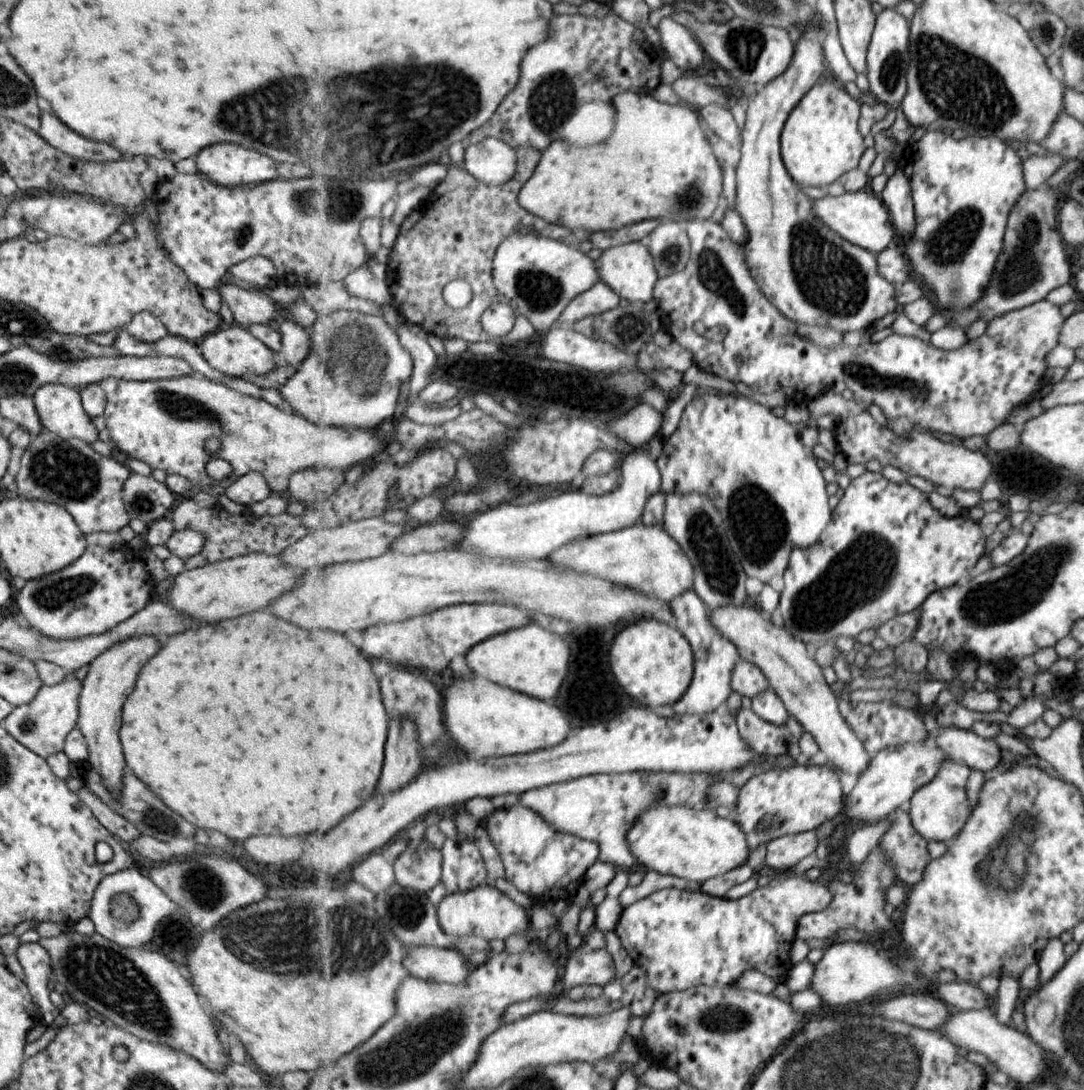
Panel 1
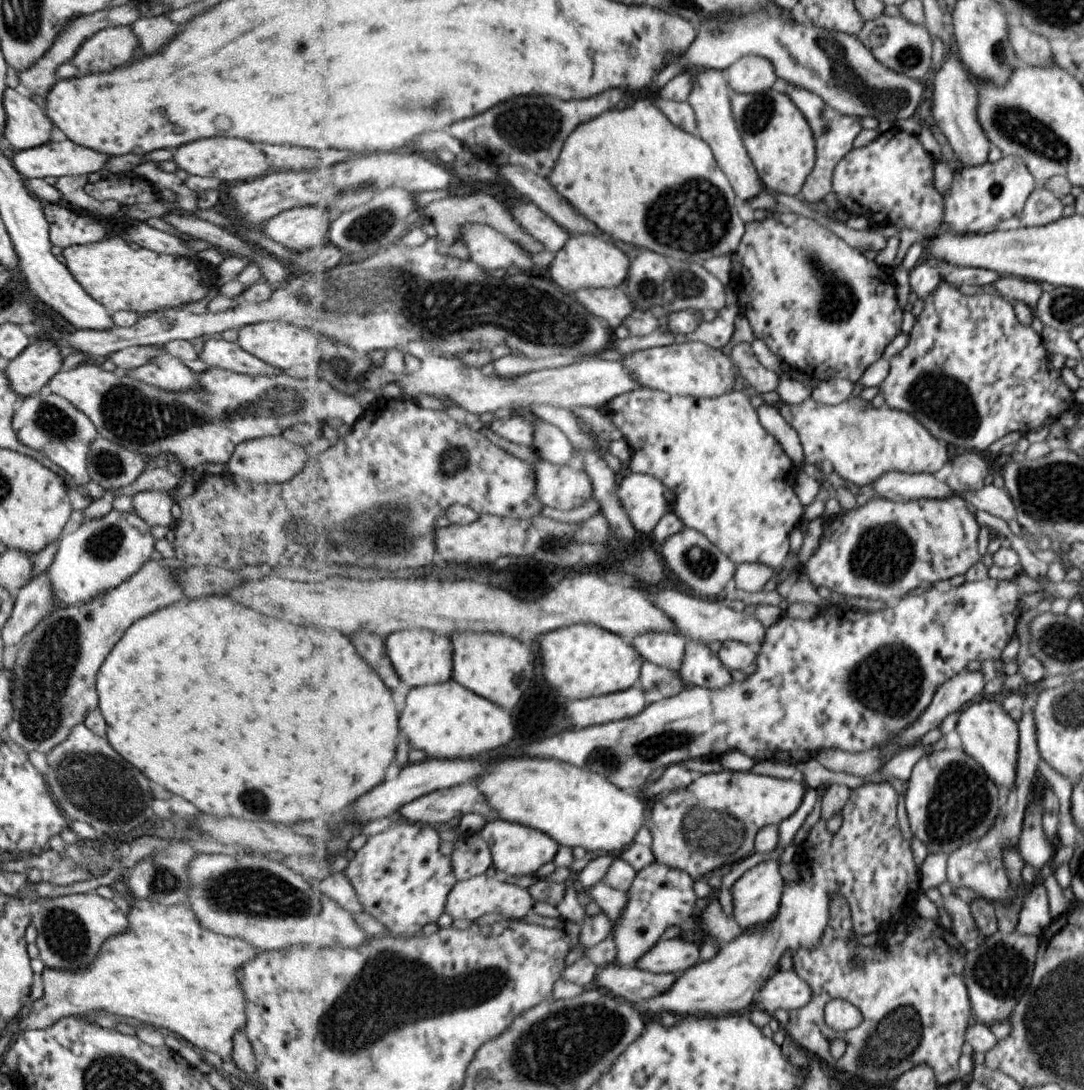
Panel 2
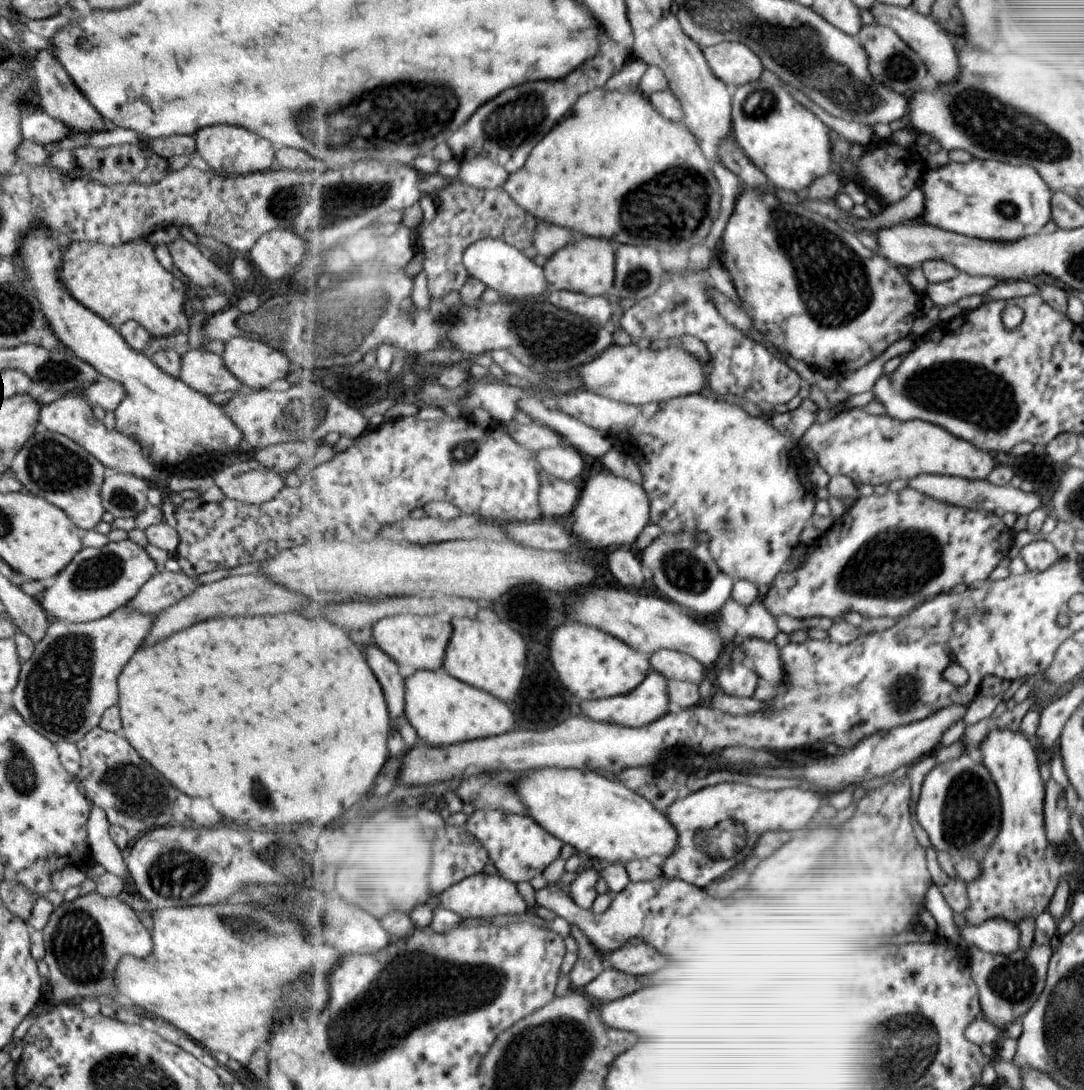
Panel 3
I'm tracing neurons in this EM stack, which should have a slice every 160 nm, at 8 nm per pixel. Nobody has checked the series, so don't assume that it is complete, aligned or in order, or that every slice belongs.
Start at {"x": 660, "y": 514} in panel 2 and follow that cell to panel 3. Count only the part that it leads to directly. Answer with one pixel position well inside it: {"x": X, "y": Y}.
{"x": 613, "y": 512}

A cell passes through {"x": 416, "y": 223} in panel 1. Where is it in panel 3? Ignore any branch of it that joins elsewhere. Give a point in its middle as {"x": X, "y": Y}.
{"x": 464, "y": 216}

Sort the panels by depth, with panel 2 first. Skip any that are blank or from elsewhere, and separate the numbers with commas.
2, 3, 1

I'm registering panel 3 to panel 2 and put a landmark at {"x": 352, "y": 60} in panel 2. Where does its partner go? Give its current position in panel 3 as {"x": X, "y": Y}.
{"x": 343, "y": 65}

